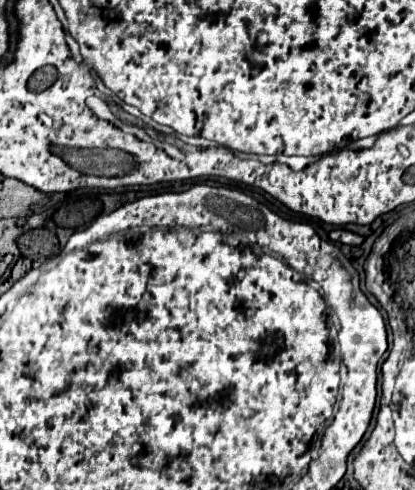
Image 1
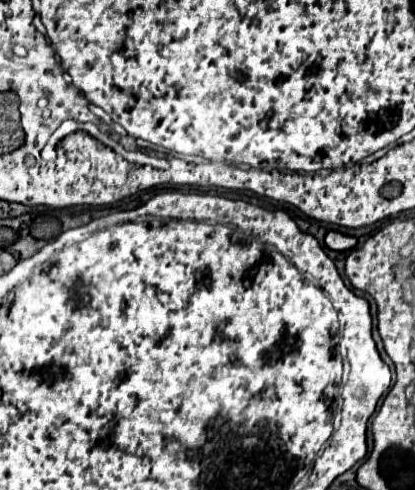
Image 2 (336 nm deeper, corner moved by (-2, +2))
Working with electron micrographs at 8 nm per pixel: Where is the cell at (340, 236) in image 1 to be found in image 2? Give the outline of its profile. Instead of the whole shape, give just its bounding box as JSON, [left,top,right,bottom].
[324,231,358,251]

